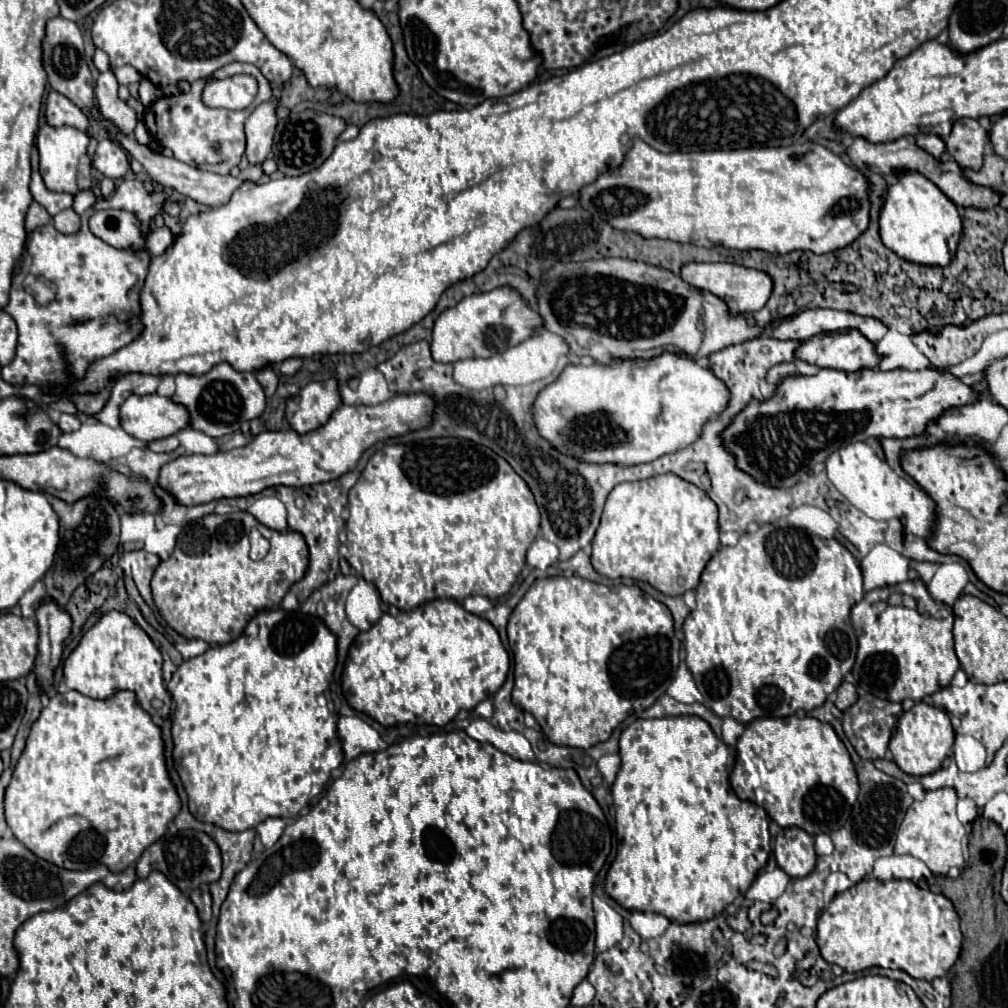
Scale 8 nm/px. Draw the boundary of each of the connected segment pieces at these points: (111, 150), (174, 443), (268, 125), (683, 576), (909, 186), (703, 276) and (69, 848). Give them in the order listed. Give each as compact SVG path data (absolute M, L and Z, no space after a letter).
M103 139L93 155L93 167L109 179L121 179L129 169L127 153L113 139Z
M171 435L171 437L163 437L163 439L157 439L157 441L147 443L147 449L155 451L155 453L173 451L173 449L177 449L177 447L179 447L179 441L177 441L177 437L175 437L175 435Z
M271 97L269 101L261 103L245 121L247 133L247 159L251 163L261 163L267 159L273 147L273 129L277 129L277 107L279 99Z
M657 475L645 481L619 483L607 497L601 523L593 537L591 563L595 571L603 577L617 579L629 577L635 581L645 581L665 595L683 595L695 589L699 575L705 569L711 555L719 549L719 525L717 525L717 505L715 501L697 485L673 475Z
M899 171L897 183L887 187L879 213L879 233L887 249L919 265L949 265L961 239L961 215L957 205L927 177L917 171Z
M695 263L695 269L683 273L683 279L701 291L709 291L721 297L729 305L729 311L733 315L761 311L773 291L773 279L767 273L735 263Z
M67 691L67 693L57 693L55 697L49 699L49 703L41 709L41 715L37 717L37 721L31 725L29 737L25 741L25 749L13 769L13 777L5 789L5 819L9 829L13 831L13 835L29 849L33 851L37 857L63 867L63 869L91 869L97 865L105 865L109 867L111 873L121 873L125 871L131 863L135 863L141 853L153 843L157 841L165 831L167 831L167 823L175 819L175 815L181 809L181 801L179 795L175 791L175 787L171 785L171 779L167 775L167 767L165 767L165 757L163 757L163 739L161 739L161 729L153 723L153 719L141 709L137 697L133 691L117 691L113 693L113 697L107 699L91 699L83 693L77 691Z

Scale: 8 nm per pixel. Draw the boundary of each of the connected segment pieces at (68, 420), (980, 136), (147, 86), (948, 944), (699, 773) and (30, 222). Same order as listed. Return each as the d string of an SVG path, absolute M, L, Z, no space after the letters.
M61 413L61 417L59 417L57 425L61 427L61 431L63 431L63 433L71 433L71 431L77 431L81 423L79 423L79 419L77 419L75 415L69 415L69 413Z
M961 119L953 123L949 137L945 139L947 153L967 169L981 169L983 147L987 143L987 131L979 127L975 119Z
M143 79L143 81L141 81L141 87L139 87L139 101L141 101L145 107L151 105L151 101L155 99L155 91L157 91L157 87L155 87L151 81Z
M871 879L859 881L829 903L827 911L819 917L817 945L827 963L837 963L849 973L857 973L867 967L883 967L901 969L915 979L933 981L935 977L943 977L957 961L961 951L961 929L953 903L947 897L921 889L913 881Z
M683 715L683 717L663 717L663 719L637 719L633 721L623 733L619 741L619 757L621 757L621 769L617 773L617 779L611 787L613 793L613 805L615 805L615 819L617 819L617 839L619 839L619 849L617 849L617 859L611 865L605 881L605 891L609 897L613 897L623 909L627 911L653 911L659 915L665 915L671 921L677 923L695 923L695 921L707 921L713 919L715 915L723 913L727 905L731 905L739 895L745 895L757 873L765 867L767 857L769 857L769 817L765 809L737 799L737 795L731 791L729 785L729 773L735 763L735 751L727 747L721 739L715 737L711 731L709 723L693 717L693 715Z
M33 201L29 211L27 211L27 217L25 217L25 229L31 233L33 229L37 229L41 225L47 225L49 221L51 221L51 215L47 213L47 209L41 207L37 201Z

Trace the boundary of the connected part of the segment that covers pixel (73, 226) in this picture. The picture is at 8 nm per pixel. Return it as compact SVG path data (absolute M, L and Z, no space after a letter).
M65 209L53 217L53 225L59 233L71 235L71 233L77 233L77 229L81 229L81 219L73 209Z

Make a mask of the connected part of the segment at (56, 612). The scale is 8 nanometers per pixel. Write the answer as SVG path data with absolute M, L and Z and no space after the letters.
M51 599L37 607L39 623L39 655L37 679L43 687L53 683L53 669L61 661L61 643L71 633L71 617Z

